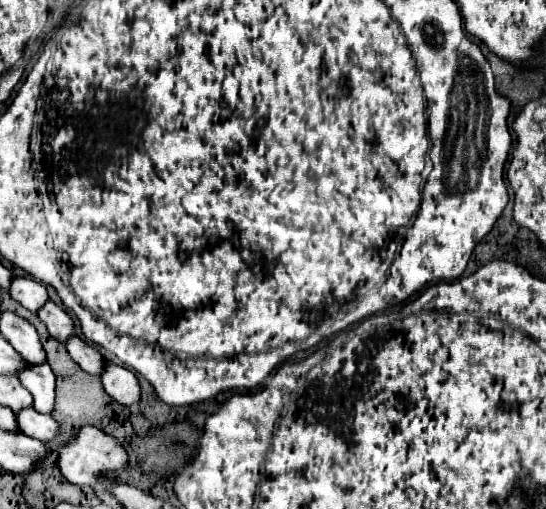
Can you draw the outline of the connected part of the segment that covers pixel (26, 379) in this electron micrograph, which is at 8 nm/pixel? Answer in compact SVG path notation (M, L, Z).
M46 362L30 364L24 370L18 370L16 376L22 382L22 386L34 396L34 408L42 414L50 414L56 390L56 378L50 366Z

